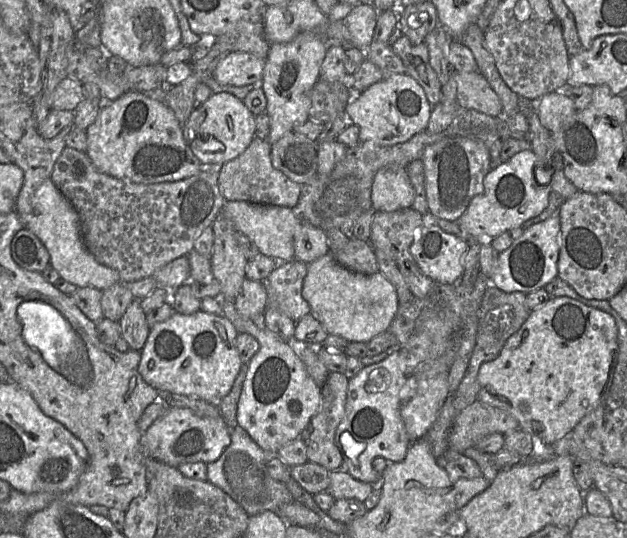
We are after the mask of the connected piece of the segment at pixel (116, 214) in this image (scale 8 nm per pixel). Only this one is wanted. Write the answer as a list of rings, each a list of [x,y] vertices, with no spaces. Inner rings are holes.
[[[65,147],[57,159],[51,180],[78,212],[88,250],[99,263],[118,271],[122,283],[152,277],[161,267],[187,256],[202,231],[212,227],[226,202],[220,192],[218,169],[204,170],[179,181],[137,184],[100,172],[85,152],[69,147]]]

